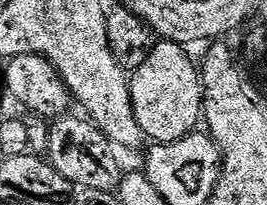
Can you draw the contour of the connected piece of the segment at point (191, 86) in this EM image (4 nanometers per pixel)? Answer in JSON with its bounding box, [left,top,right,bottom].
[131,40,201,145]

